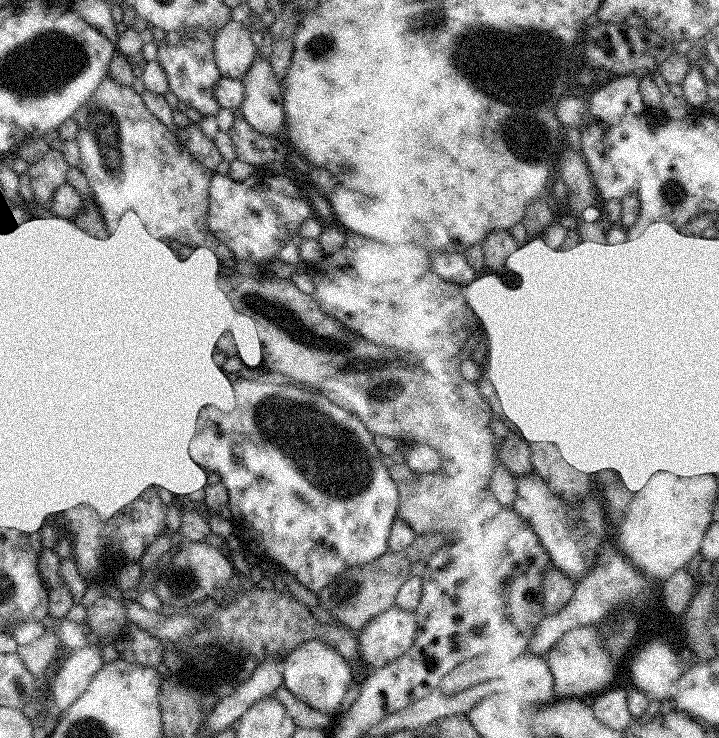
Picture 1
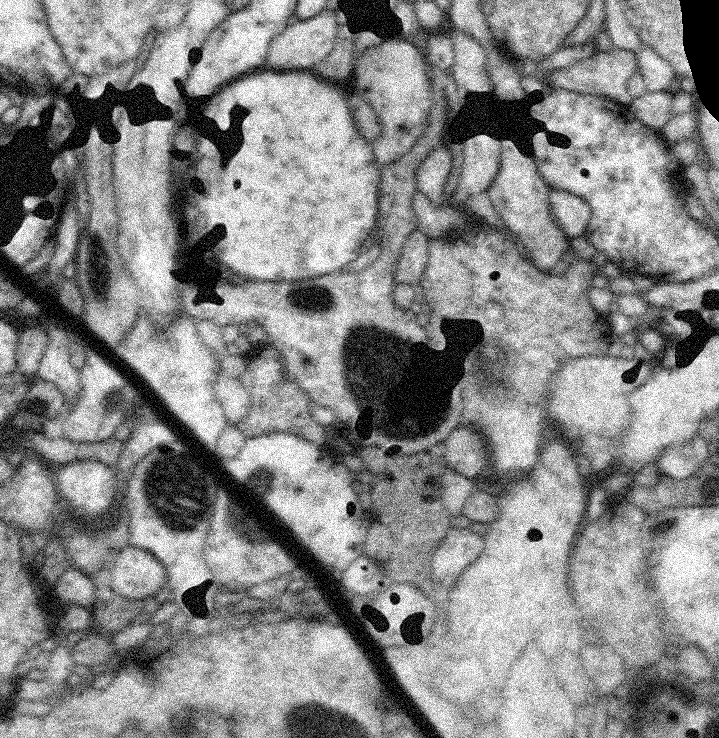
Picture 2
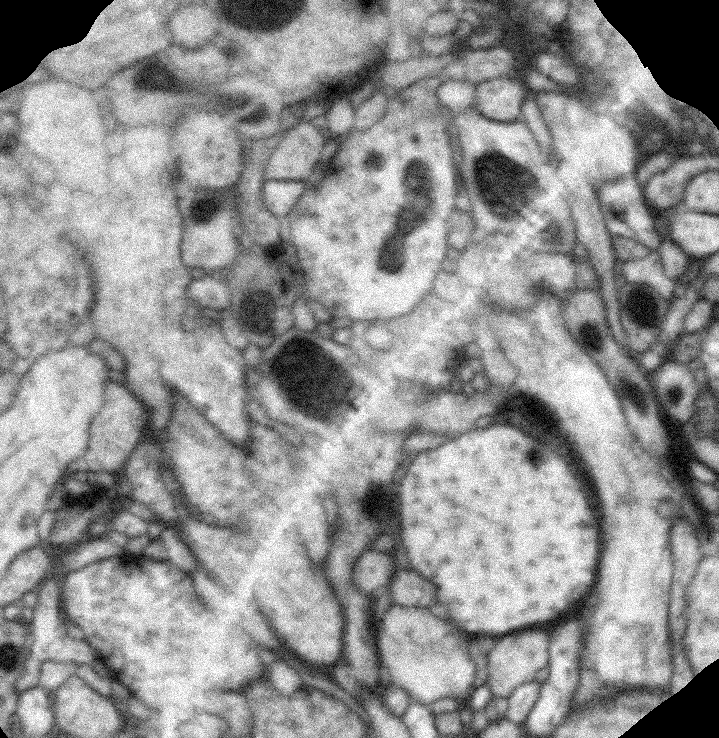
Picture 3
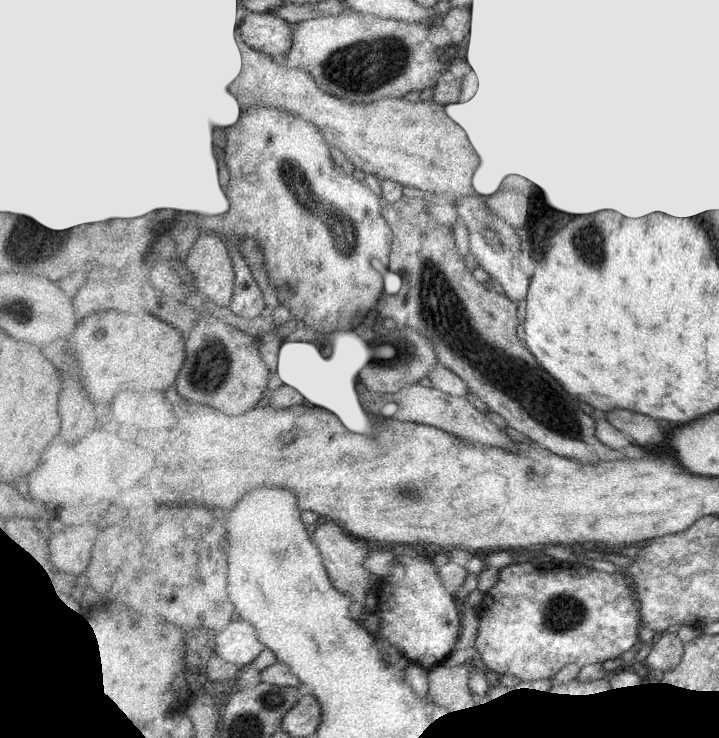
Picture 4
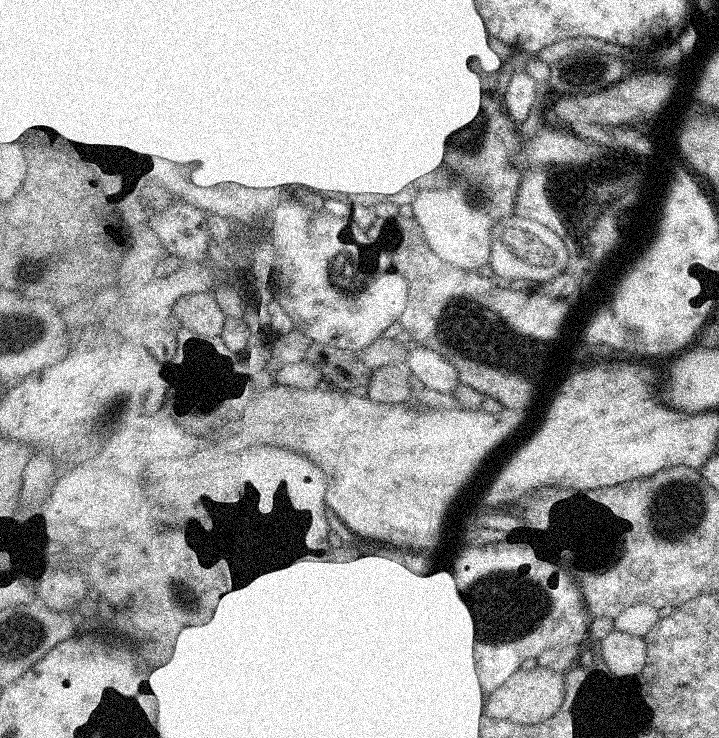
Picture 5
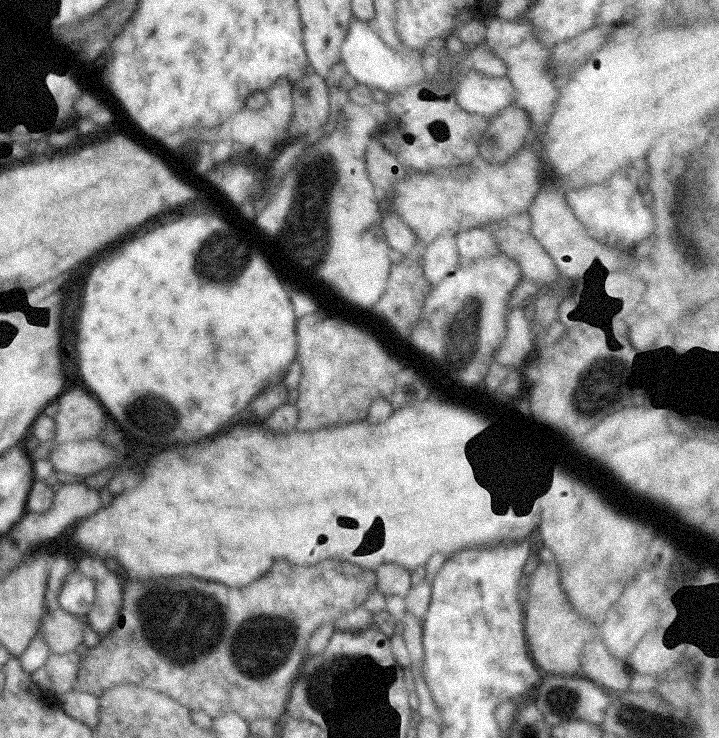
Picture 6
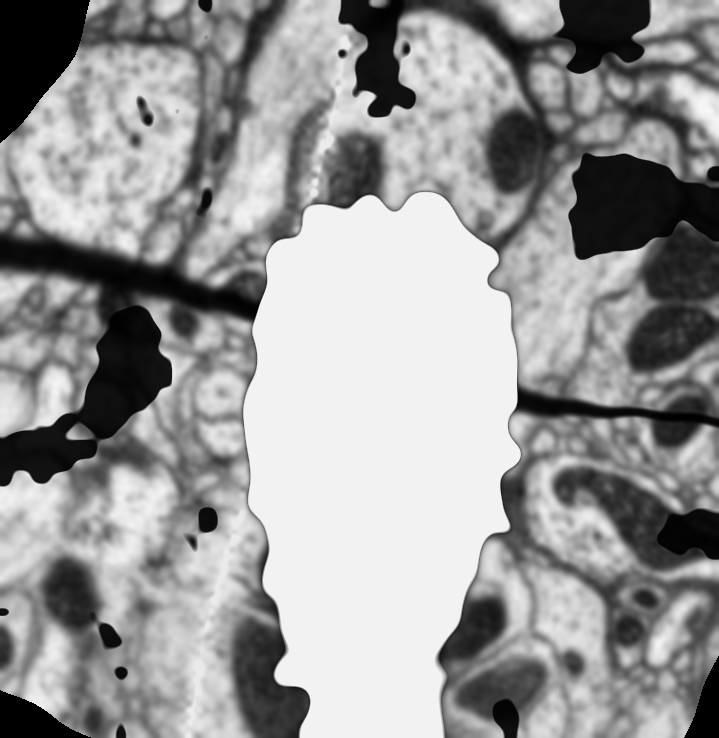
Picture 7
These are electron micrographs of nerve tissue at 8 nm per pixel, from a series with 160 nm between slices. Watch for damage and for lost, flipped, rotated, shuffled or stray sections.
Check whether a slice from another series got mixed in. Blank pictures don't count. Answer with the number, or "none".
1

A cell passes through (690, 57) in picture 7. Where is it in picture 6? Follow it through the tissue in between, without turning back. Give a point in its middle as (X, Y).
(9, 479)

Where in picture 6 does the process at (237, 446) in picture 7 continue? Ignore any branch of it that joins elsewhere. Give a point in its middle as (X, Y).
(477, 245)

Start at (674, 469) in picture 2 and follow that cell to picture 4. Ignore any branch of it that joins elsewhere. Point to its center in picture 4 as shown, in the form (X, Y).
(238, 643)

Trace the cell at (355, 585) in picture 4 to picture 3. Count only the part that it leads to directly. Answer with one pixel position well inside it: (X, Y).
(116, 432)

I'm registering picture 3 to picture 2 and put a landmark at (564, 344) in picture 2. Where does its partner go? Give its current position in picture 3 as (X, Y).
(167, 474)

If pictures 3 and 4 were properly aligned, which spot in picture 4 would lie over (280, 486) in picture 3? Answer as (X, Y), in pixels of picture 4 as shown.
(483, 447)

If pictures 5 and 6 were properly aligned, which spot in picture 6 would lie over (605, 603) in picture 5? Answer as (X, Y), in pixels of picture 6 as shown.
(255, 702)

